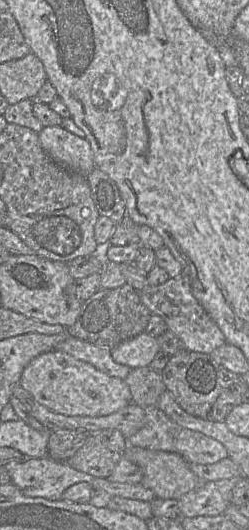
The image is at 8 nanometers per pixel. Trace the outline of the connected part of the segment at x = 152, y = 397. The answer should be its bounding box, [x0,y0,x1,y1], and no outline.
[124,367,167,408]

